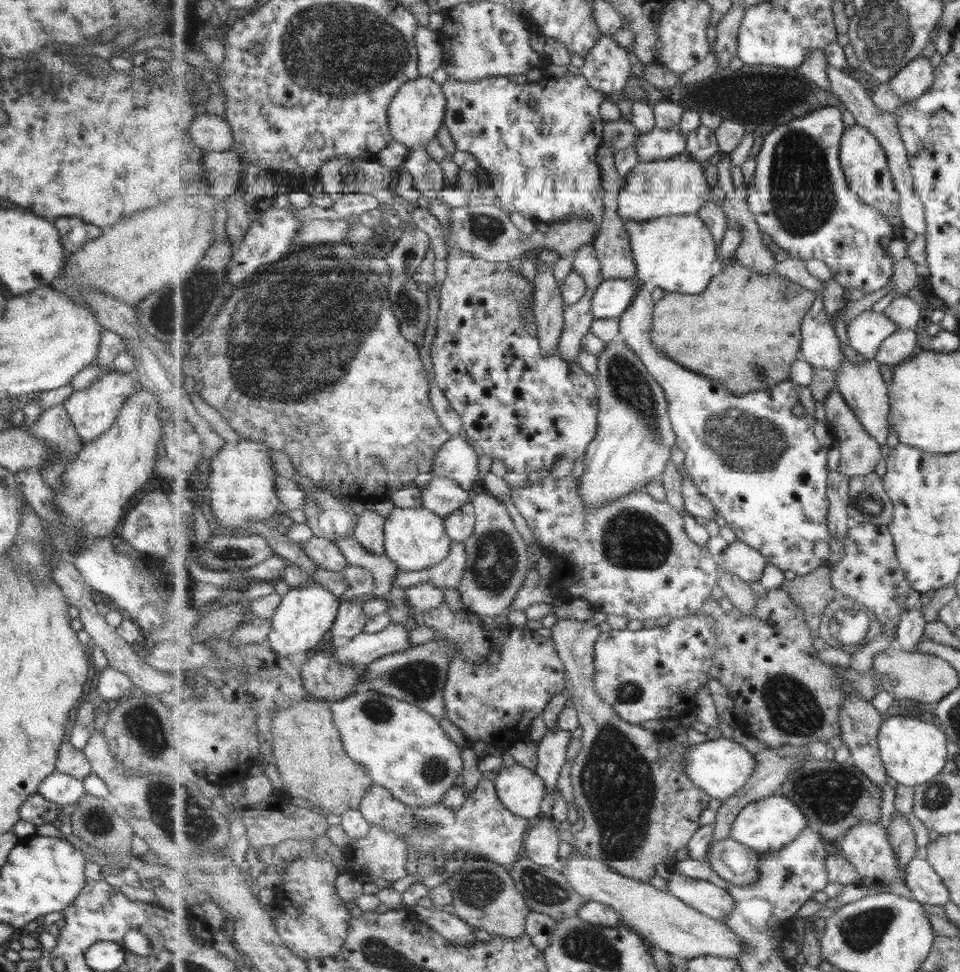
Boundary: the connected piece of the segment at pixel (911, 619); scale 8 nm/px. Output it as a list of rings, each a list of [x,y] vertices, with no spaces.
[[[911,588],[909,596],[906,602],[908,606],[902,612],[898,624],[896,640],[903,650],[915,653],[917,645],[925,637],[925,627],[928,622],[922,613],[925,605],[923,594]]]

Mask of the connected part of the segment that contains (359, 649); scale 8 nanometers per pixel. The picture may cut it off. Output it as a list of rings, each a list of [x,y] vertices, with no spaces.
[[[391,623],[385,630],[376,633],[363,632],[353,638],[334,638],[332,652],[341,664],[362,666],[371,664],[382,656],[406,651],[415,645],[409,642],[411,626]]]

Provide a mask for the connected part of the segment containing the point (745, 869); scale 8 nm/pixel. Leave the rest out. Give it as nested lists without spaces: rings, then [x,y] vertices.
[[[733,838],[717,841],[709,857],[712,870],[734,885],[753,884],[761,874],[761,854]]]

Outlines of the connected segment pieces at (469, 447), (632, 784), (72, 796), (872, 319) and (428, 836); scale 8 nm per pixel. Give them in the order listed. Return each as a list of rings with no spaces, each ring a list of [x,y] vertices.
[[[453,437],[445,442],[434,460],[432,474],[456,480],[472,494],[484,492],[484,485],[479,472],[480,452],[470,440]]]
[[[556,619],[554,625],[553,640],[555,640],[555,644],[557,644],[557,652],[561,652],[561,660],[563,660],[565,666],[567,666],[567,676],[569,676],[569,692],[567,692],[567,694],[571,698],[574,704],[573,706],[578,710],[580,728],[583,730],[581,737],[582,748],[571,763],[570,780],[572,782],[572,787],[574,788],[576,805],[578,806],[581,818],[584,820],[584,827],[574,835],[567,834],[565,836],[572,838],[572,840],[567,841],[573,841],[573,846],[576,846],[583,857],[603,862],[621,875],[640,880],[644,883],[651,882],[651,878],[655,876],[655,866],[657,866],[657,864],[666,865],[671,869],[673,864],[677,862],[675,858],[677,850],[689,848],[689,841],[696,835],[697,830],[702,827],[701,814],[709,808],[709,801],[713,799],[713,797],[705,792],[705,790],[697,787],[697,785],[695,785],[688,777],[688,772],[686,772],[688,769],[686,768],[687,748],[683,748],[681,751],[672,752],[669,756],[663,758],[663,756],[661,756],[662,731],[651,732],[651,730],[646,730],[641,727],[641,725],[631,724],[629,721],[621,718],[621,715],[609,703],[601,698],[594,683],[594,676],[596,673],[594,665],[595,643],[597,642],[597,637],[602,633],[601,630],[597,628],[597,625],[590,621],[567,622],[567,619]]]
[[[53,771],[39,783],[36,794],[62,808],[77,803],[85,794],[85,790],[82,781]]]
[[[865,311],[855,317],[846,328],[848,346],[858,356],[873,360],[883,342],[901,329],[901,325],[891,321],[885,312]]]
[[[481,779],[480,786],[475,792],[466,796],[465,806],[453,812],[443,804],[431,807],[413,807],[401,804],[397,798],[391,796],[389,789],[374,785],[360,805],[360,812],[373,826],[385,827],[395,831],[405,841],[413,844],[413,851],[419,854],[429,854],[436,848],[442,849],[446,855],[465,851],[468,857],[489,860],[512,868],[524,856],[524,844],[527,833],[533,822],[523,816],[518,816],[505,807],[497,795],[493,779]]]

